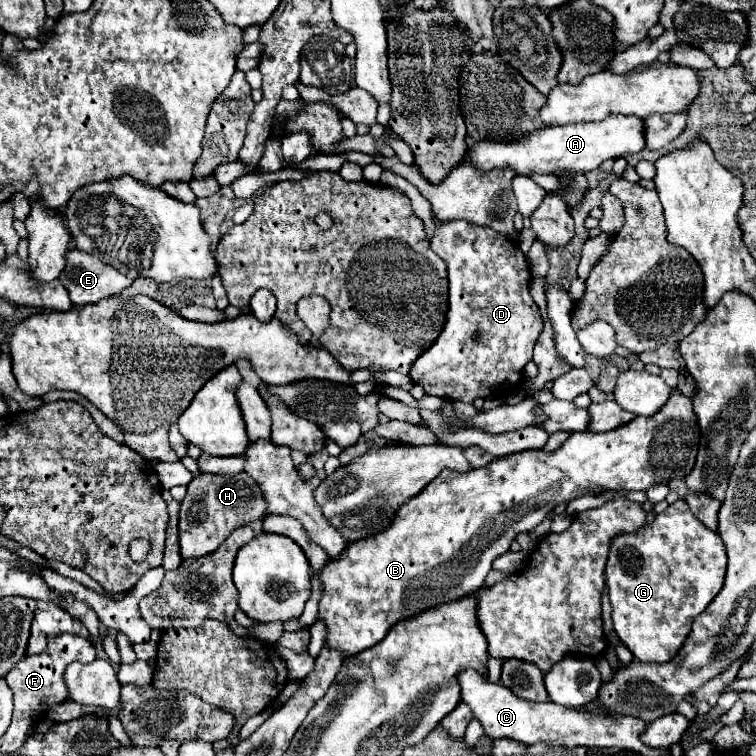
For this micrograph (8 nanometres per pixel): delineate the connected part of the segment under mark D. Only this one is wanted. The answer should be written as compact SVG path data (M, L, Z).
M465 220L437 224L431 248L447 262L449 268L447 324L435 344L413 362L409 378L415 384L421 384L429 396L459 400L465 404L473 404L475 398L501 398L523 382L523 368L531 362L533 346L543 330L543 318L529 294L529 262L515 240L507 240L507 236L495 232L493 228L467 224Z

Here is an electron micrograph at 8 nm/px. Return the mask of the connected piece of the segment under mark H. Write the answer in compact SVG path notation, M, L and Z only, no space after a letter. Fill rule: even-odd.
M245 472L235 476L201 474L193 478L187 486L187 496L179 510L179 554L183 560L199 558L215 552L221 542L239 526L249 524L265 514L265 500L251 476Z

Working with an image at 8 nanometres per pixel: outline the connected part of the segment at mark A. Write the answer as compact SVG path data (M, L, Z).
M607 116L601 122L579 122L579 124L563 124L549 126L533 132L515 142L473 142L471 150L467 150L463 160L471 160L481 170L505 168L511 166L523 176L531 176L533 172L551 174L557 170L577 170L589 172L601 166L601 162L609 158L621 158L625 154L637 154L645 148L643 136L643 118L639 116Z

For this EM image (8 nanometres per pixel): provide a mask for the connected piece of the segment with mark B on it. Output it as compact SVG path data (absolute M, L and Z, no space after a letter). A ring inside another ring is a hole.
M677 388L671 392L671 400L667 400L667 404L655 414L655 416L637 416L633 418L629 424L625 424L623 428L617 428L613 432L603 432L603 434L595 434L595 432L573 432L565 444L561 448L557 448L553 454L545 454L543 450L529 450L529 452L519 452L519 454L507 454L503 458L497 458L493 460L491 464L483 466L483 468L475 468L475 470L469 470L469 472L453 472L453 470L443 470L431 484L427 484L427 488L417 494L415 498L411 498L407 504L403 504L403 508L399 508L399 512L395 514L393 522L389 524L387 530L375 534L375 536L369 536L369 538L363 538L363 540L355 540L355 542L349 542L347 544L347 552L343 552L343 556L339 556L339 560L329 560L327 566L321 570L321 598L319 598L319 614L317 618L325 624L327 628L327 634L325 634L325 646L327 648L333 648L333 650L341 650L345 658L357 654L357 652L363 652L371 646L375 646L377 642L381 642L385 638L385 634L389 632L391 626L395 626L399 620L403 618L409 618L409 616L415 616L417 612L425 612L427 608L433 608L435 604L443 604L443 602L451 602L451 600L457 600L457 598L463 598L471 592L477 592L483 584L485 584L485 576L489 574L491 566L493 566L493 560L497 556L501 556L503 552L509 550L511 546L511 540L521 534L521 532L529 532L531 528L535 528L551 510L553 506L557 504L563 504L563 502L569 502L571 498L577 498L581 494L601 494L605 490L647 490L649 486L653 484L661 484L661 482L669 482L669 480L675 480L677 476L679 478L685 478L693 464L695 464L695 456L697 456L697 450L699 450L699 424L695 420L695 412L693 412L693 404L691 404L691 398L683 396Z

